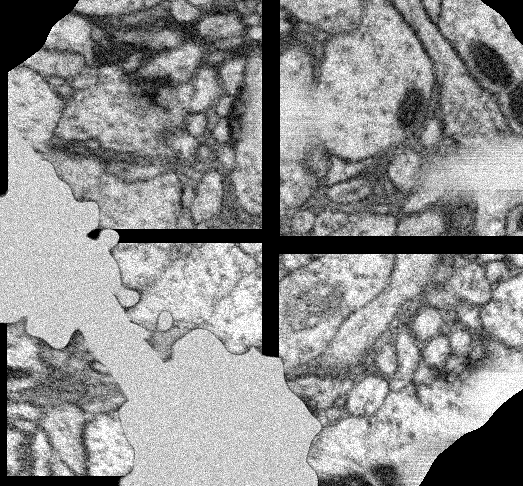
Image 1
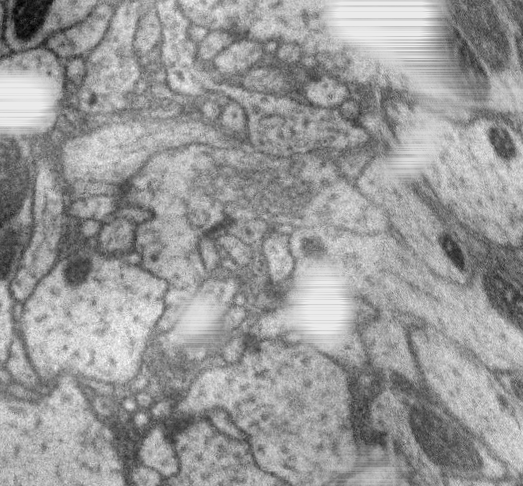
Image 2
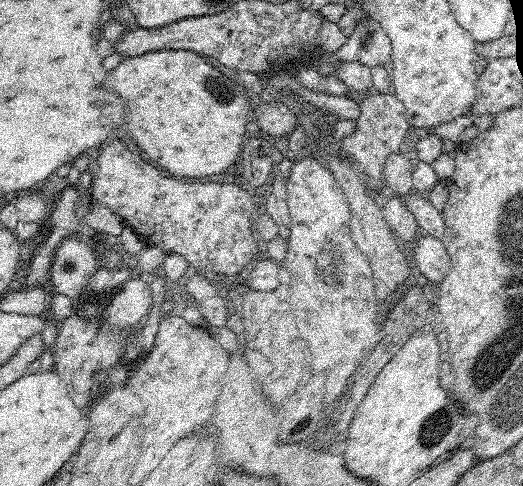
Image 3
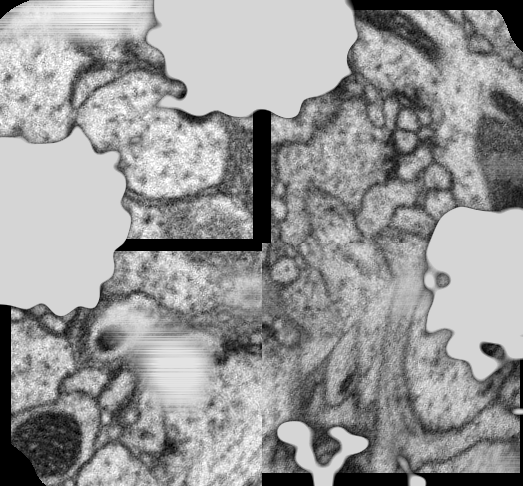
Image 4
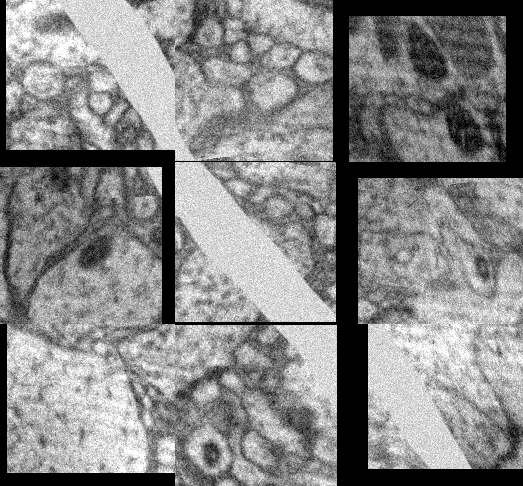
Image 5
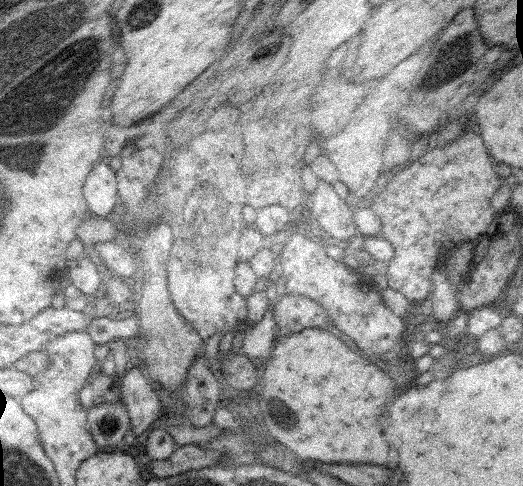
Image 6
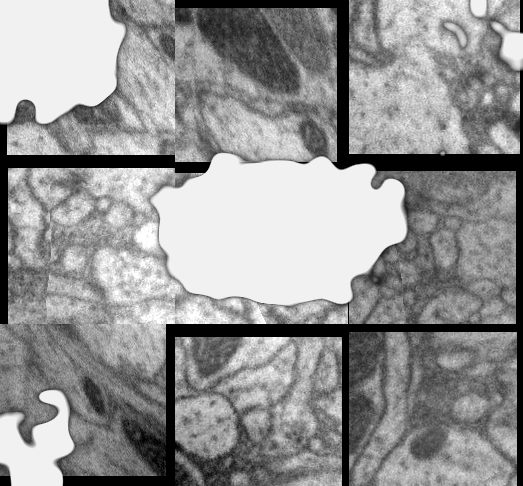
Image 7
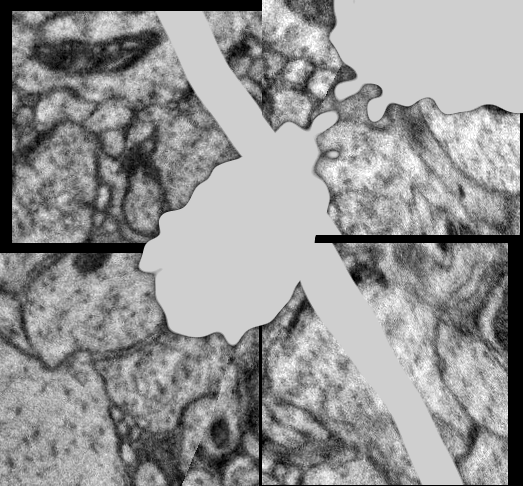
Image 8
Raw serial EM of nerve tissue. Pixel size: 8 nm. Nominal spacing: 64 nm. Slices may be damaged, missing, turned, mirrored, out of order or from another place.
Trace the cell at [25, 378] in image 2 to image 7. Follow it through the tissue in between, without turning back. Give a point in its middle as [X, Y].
[362, 28]

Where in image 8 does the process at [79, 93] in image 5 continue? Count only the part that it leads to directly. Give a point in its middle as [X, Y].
[111, 172]

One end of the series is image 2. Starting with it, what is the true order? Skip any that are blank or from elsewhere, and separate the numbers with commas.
2, 7, 6, 1, 3, 5, 8, 4

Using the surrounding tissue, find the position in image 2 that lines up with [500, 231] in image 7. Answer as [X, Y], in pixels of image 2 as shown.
[336, 237]

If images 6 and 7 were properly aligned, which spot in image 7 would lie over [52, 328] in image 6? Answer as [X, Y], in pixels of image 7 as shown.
[29, 213]

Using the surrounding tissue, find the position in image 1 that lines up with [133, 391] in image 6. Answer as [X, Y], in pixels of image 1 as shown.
[493, 222]

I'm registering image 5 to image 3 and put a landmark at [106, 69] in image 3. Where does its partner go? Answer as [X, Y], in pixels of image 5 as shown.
[52, 342]

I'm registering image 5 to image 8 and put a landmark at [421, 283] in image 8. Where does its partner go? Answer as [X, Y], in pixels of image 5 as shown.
[457, 313]

